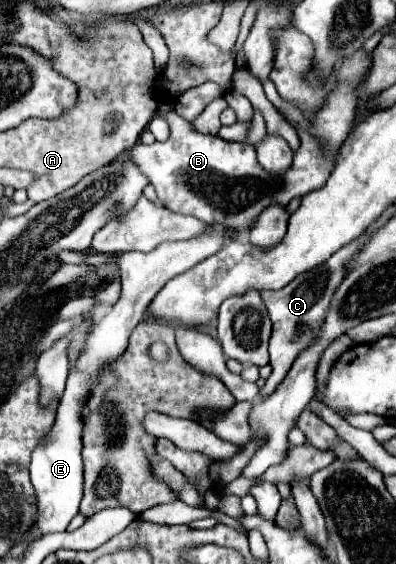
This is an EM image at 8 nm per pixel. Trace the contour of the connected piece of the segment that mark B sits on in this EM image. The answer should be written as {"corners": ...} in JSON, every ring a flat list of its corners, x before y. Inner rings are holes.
{"corners":[[158,112,170,126,170,138,166,142,154,142,150,146,132,146,132,160,148,176,156,188,156,196,162,206,178,214,190,214,206,224,222,224,230,230,250,230,256,218,270,204,286,206,292,198,300,198,316,188,322,188,334,168,336,154,330,154,328,144,318,140,304,126,292,122,282,114,298,132,300,148,294,154,292,166,284,174,266,172,258,160,252,144,226,142,218,136,204,136,192,130,192,124,180,118,176,112]]}

